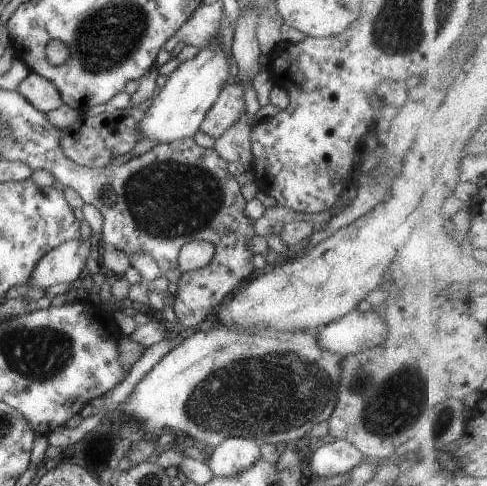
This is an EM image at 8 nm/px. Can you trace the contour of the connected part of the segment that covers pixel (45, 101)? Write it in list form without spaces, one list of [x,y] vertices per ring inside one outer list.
[[[29,72],[16,89],[35,109],[44,113],[54,110],[63,104],[57,88],[48,79]]]

